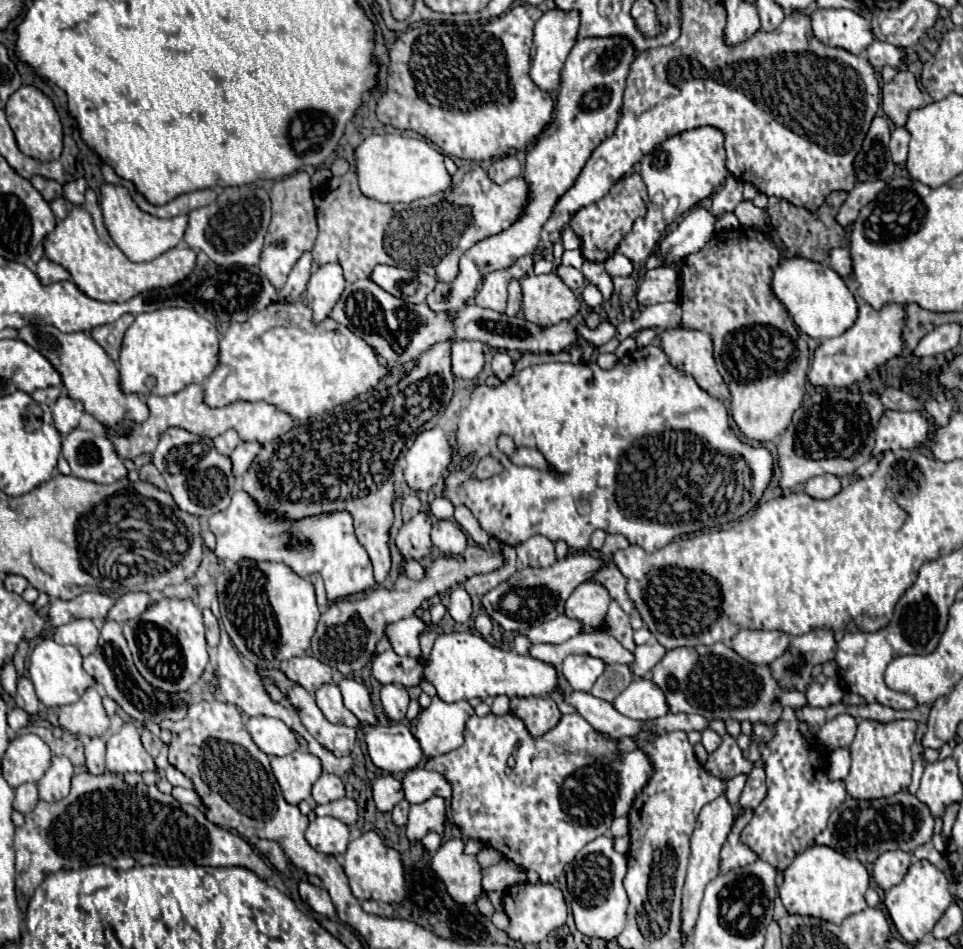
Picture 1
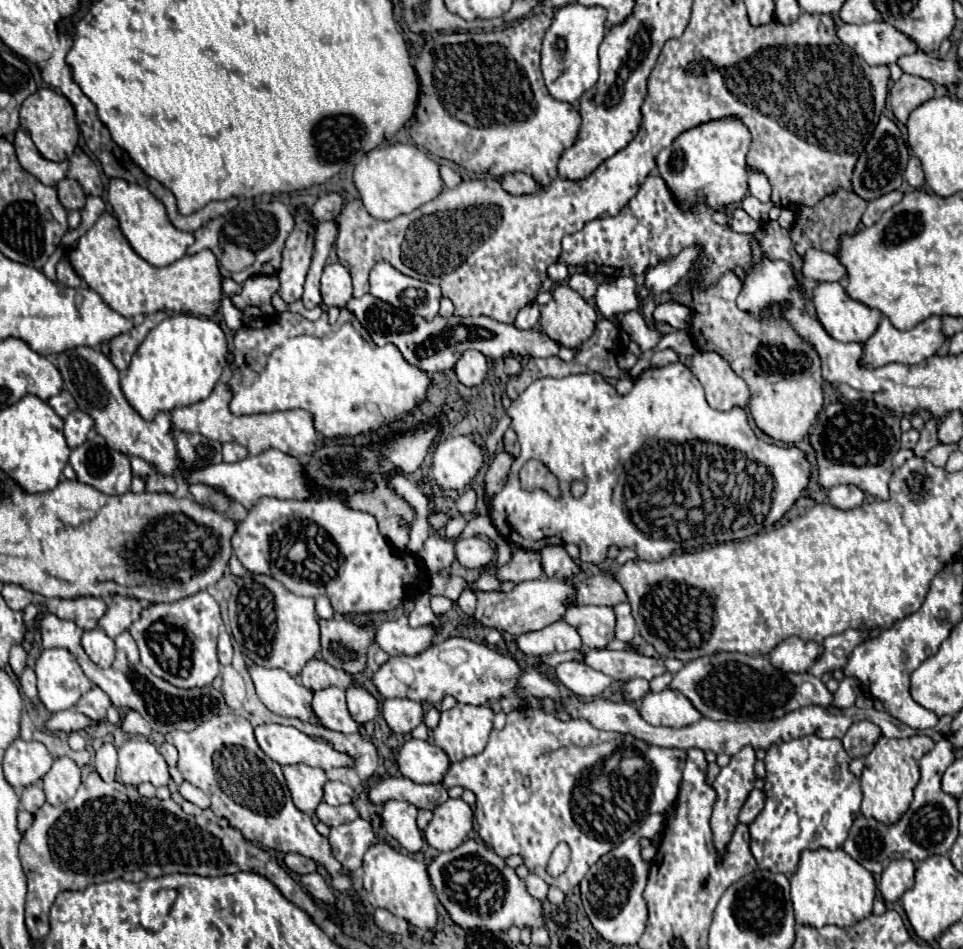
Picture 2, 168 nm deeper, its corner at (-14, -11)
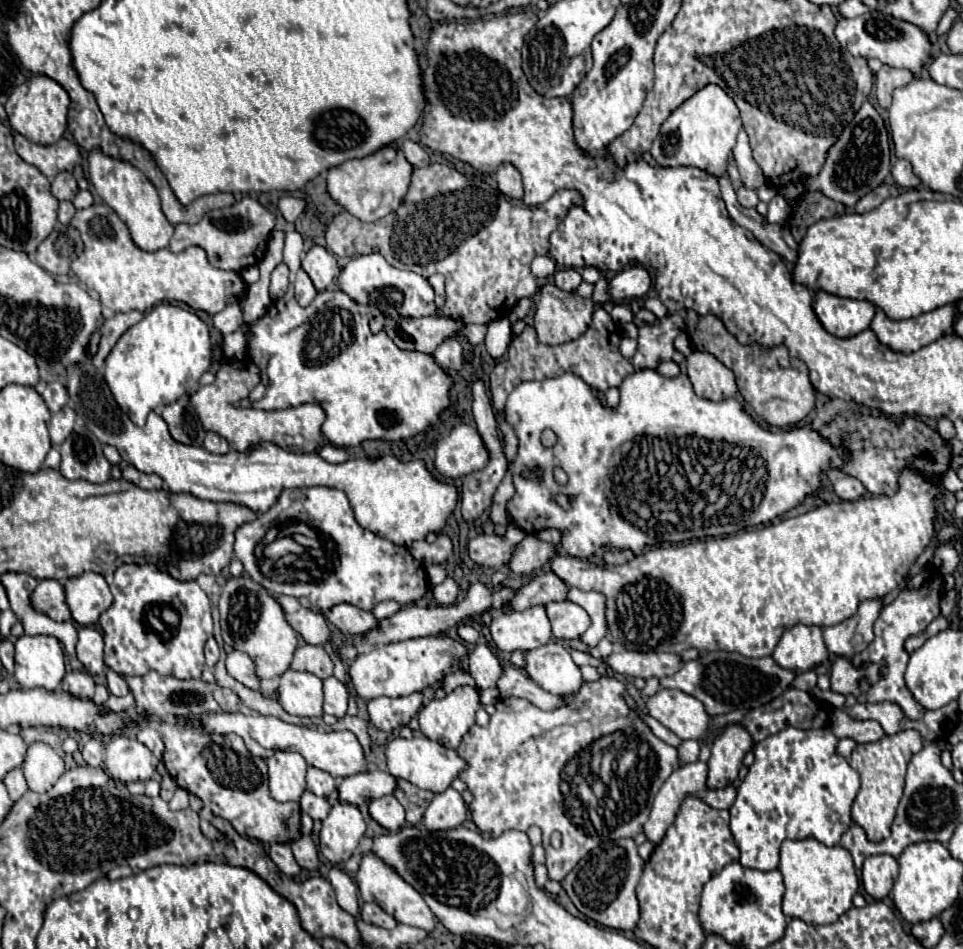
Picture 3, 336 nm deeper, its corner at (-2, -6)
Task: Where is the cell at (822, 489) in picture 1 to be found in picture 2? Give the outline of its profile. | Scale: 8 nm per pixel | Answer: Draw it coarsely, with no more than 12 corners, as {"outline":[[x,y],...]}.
{"outline":[[840,484],[828,490],[828,500],[840,510],[862,504],[864,492]]}

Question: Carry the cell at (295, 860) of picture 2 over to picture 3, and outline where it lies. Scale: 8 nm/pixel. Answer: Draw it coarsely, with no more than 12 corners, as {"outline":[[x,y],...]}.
{"outline":[[310,835],[290,843],[300,867],[316,871],[318,851]]}

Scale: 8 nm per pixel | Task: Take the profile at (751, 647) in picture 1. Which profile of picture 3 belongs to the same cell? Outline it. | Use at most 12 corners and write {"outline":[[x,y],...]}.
{"outline":[[822,627],[786,629],[772,657],[790,671],[808,671],[830,653]]}

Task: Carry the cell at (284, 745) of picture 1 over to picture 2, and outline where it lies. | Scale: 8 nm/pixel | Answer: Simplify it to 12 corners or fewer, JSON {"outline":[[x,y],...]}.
{"outline":[[292,726],[254,728],[260,748],[280,766],[352,766],[350,756]]}

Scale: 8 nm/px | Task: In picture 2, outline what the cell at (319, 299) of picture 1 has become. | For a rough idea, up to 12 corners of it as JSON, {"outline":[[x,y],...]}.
{"outline":[[340,262],[322,272],[326,308],[346,308],[352,298],[352,278]]}

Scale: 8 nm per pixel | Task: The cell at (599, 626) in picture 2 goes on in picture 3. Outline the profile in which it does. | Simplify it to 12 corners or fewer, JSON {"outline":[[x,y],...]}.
{"outline":[[570,601],[548,603],[558,641],[578,639],[590,625],[586,611]]}

